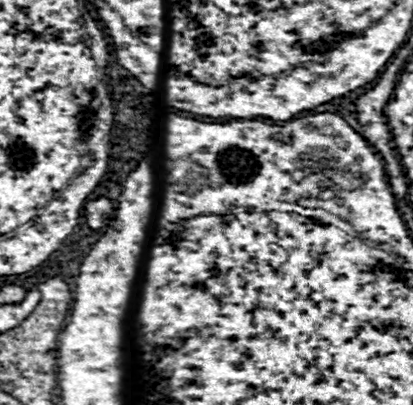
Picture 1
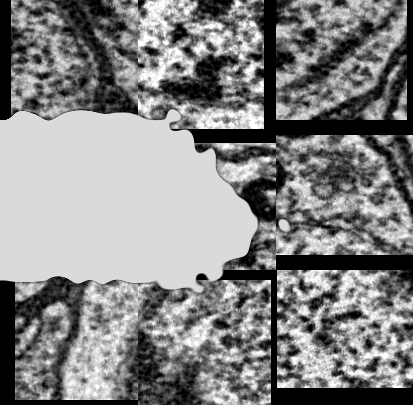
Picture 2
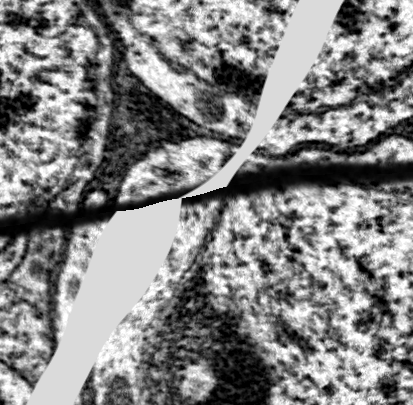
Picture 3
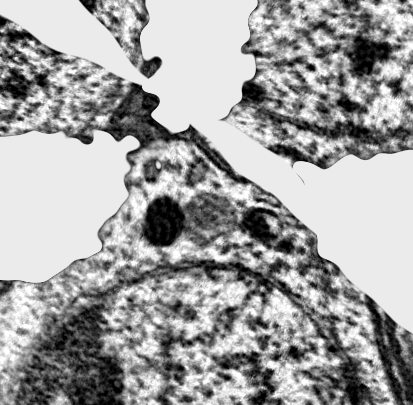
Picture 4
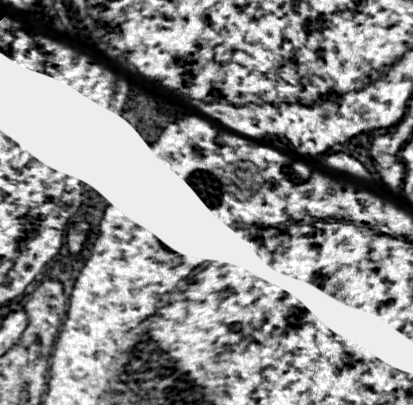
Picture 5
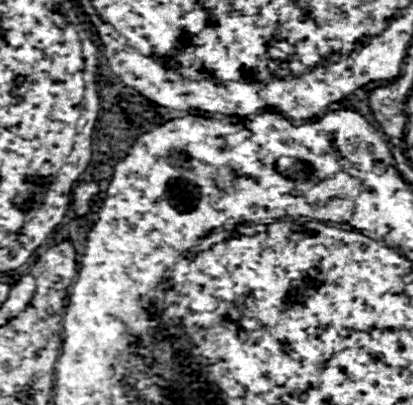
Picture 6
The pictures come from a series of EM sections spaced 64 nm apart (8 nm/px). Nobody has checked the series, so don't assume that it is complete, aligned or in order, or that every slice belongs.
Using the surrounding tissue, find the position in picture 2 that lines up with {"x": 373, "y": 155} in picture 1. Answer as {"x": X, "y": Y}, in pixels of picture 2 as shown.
{"x": 385, "y": 163}

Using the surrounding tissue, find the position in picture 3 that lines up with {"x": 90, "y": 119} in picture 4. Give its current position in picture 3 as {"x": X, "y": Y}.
{"x": 86, "y": 136}

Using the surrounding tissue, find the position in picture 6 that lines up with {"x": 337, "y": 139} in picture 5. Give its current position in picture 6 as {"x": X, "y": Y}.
{"x": 334, "y": 100}

